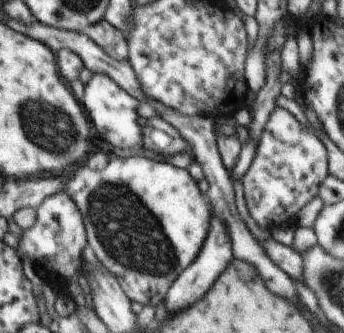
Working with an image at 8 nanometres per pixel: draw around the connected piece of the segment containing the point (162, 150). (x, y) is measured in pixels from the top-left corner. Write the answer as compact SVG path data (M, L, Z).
M162 117L148 119L143 129L144 148L152 149L159 154L180 154L192 152L187 140Z

